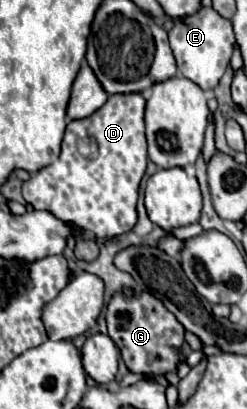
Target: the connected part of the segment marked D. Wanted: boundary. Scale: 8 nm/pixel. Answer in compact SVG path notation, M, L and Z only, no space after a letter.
M140 93L110 95L108 101L90 117L70 121L62 141L62 153L56 163L40 169L22 183L22 197L34 209L44 209L62 221L72 221L80 229L92 231L96 237L118 237L136 225L138 185L146 171L148 153L144 137L144 97Z

